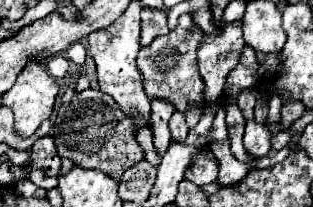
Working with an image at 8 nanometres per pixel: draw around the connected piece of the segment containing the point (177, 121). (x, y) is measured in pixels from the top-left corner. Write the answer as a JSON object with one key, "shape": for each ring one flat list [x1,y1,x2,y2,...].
{"shape":[[175,112,169,120,169,130,171,130,171,140,173,142,185,142,187,140,187,134,189,134,189,128,185,124,185,116,181,112]]}

